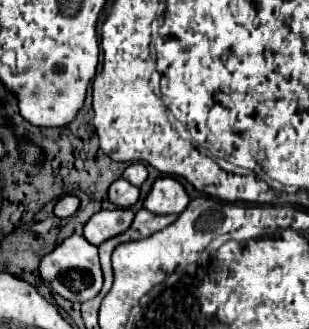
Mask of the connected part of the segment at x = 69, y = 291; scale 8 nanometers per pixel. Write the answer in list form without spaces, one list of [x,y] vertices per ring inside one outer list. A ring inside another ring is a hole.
[[[72,235],[64,239],[52,253],[42,257],[40,261],[40,275],[44,281],[48,281],[50,289],[62,295],[68,301],[84,303],[92,297],[96,297],[102,289],[102,271],[98,263],[98,247],[90,245],[82,235]]]

